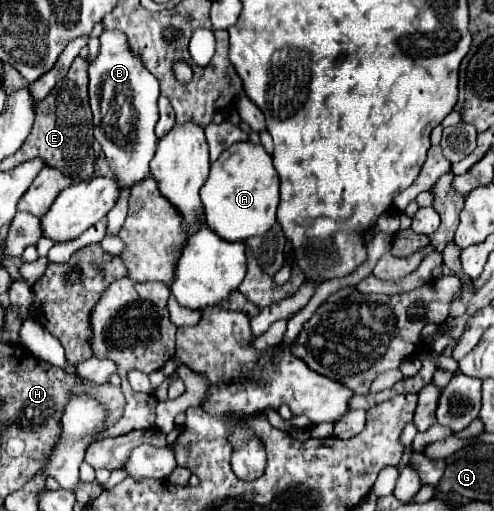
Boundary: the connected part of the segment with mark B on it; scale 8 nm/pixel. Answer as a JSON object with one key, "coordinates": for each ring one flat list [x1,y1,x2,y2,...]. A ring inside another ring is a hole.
{"coordinates":[[106,29,100,35,100,53,98,57,92,61,90,69,90,107,94,113,94,137,96,141,102,145,104,157,108,161,108,165,112,167,112,171,116,173,118,185,120,189,124,187,132,187,138,181,146,179,150,175,148,163,154,157,156,151,156,135,154,135,154,127,158,121,158,97,160,97,160,83,158,79,144,67,144,61,140,61,140,57,132,51,126,33,120,33,118,29],[122,111,128,117,128,111,138,111,138,117,132,117,128,121,122,121]]}

